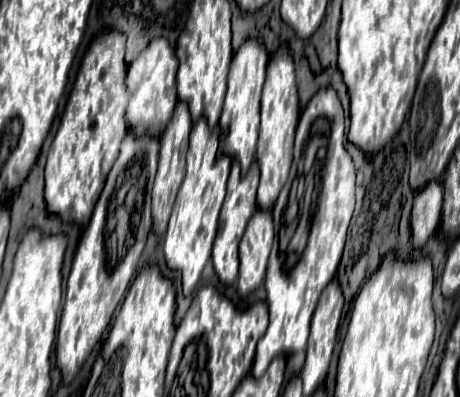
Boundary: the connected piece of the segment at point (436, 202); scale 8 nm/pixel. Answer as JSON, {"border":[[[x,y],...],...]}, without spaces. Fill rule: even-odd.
{"border":[[[431,181],[423,191],[415,195],[415,205],[411,213],[411,243],[413,247],[423,247],[437,231],[443,205],[443,187]]]}

